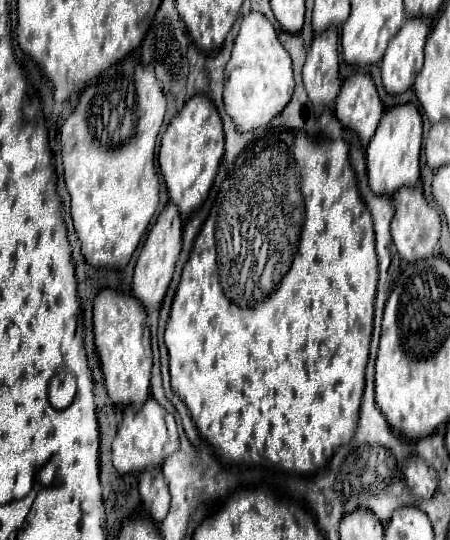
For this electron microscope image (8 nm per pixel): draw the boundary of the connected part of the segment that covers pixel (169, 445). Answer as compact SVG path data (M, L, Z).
M151 397L135 409L133 405L127 405L123 409L123 419L117 429L115 441L113 441L113 467L123 473L139 473L147 467L159 467L163 465L165 457L177 449L177 427L171 413L167 413L157 401L151 401Z

